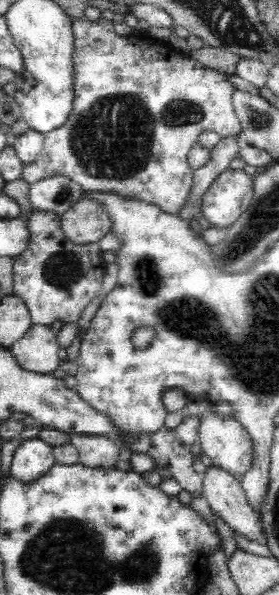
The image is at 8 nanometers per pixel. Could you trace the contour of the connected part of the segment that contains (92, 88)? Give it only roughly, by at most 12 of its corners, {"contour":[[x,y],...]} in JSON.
{"contour":[[72,23],[73,109],[22,171],[178,214],[227,73]]}

